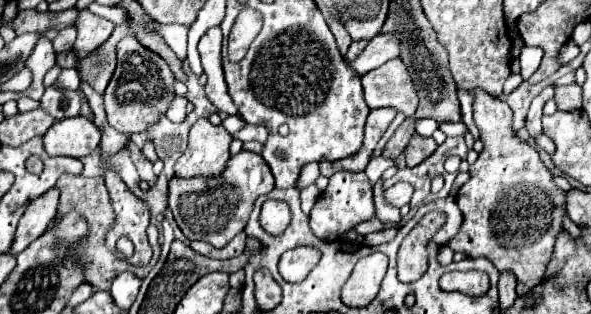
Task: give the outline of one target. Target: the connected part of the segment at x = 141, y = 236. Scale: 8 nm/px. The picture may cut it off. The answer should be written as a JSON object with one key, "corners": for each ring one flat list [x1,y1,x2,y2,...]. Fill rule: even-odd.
{"corners":[[109,170,105,172,105,186,111,194,111,204,115,212,115,222,113,222,113,250,115,242,121,236,127,236,135,244,135,254,133,254,133,266,147,266,153,250,147,242,147,226,149,226,149,206,143,198,137,198,125,182,119,178,117,172]]}

